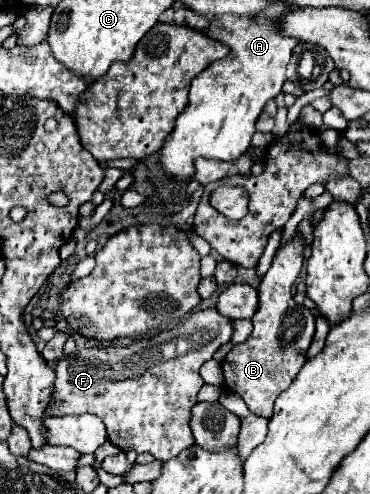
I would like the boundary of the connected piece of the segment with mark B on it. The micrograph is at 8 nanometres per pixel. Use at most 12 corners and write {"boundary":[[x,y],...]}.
{"boundary":[[305,246],[277,250],[253,332],[221,364],[253,414],[305,364],[315,314],[293,296]]}

